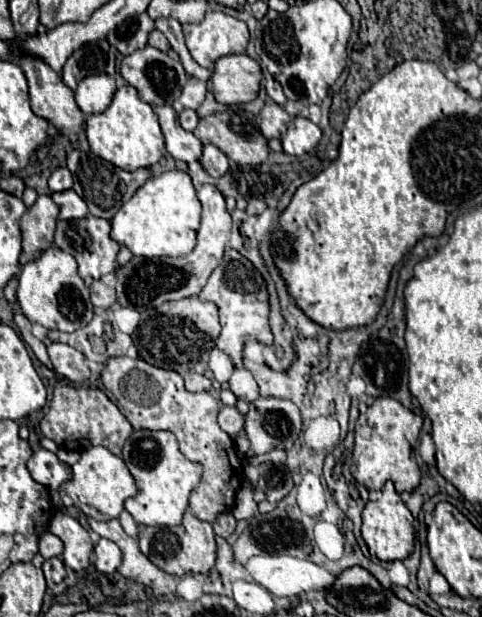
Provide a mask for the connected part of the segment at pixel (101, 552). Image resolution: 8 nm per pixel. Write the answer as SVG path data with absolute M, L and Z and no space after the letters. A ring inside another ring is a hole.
M101 539L95 545L95 567L101 573L115 573L121 565L121 549L109 541L109 539Z

